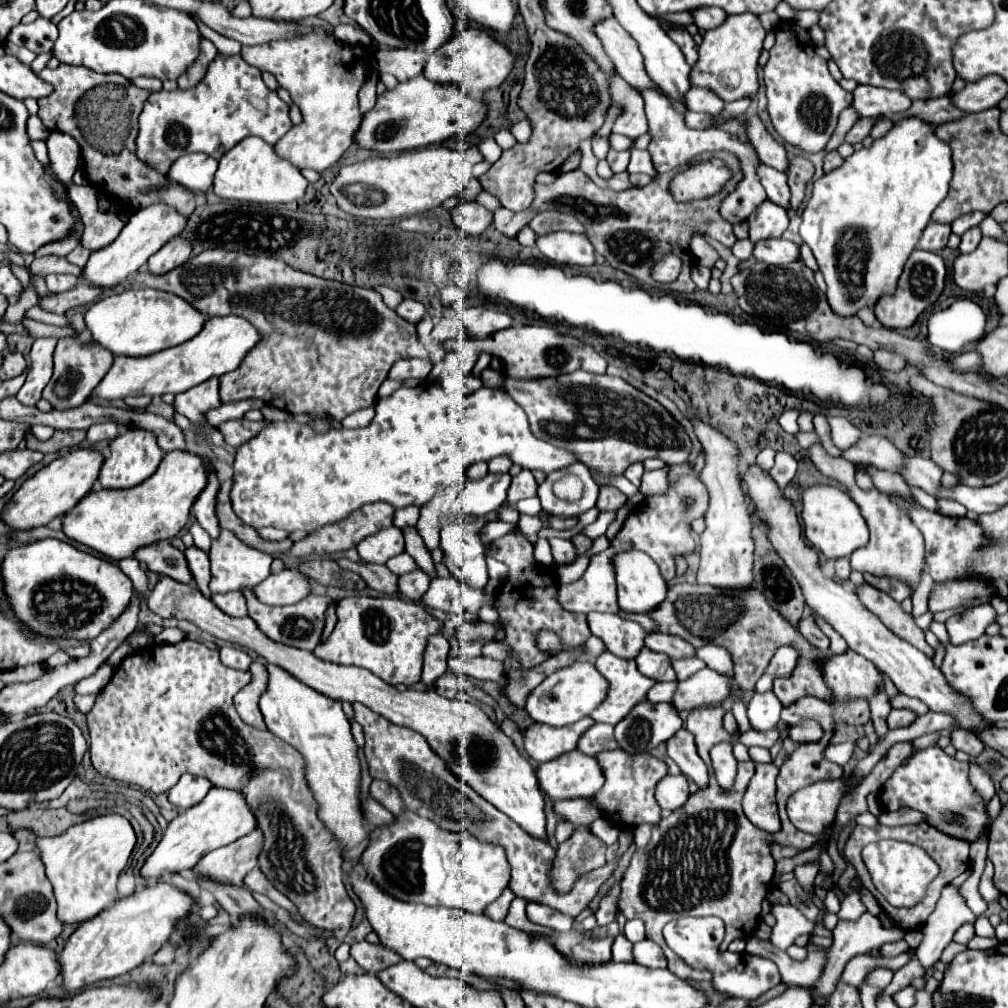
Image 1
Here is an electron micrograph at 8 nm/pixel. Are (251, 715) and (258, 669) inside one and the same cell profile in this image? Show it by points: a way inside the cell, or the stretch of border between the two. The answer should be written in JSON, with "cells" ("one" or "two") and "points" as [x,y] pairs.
{"cells":"one","points":[[250,695]]}

